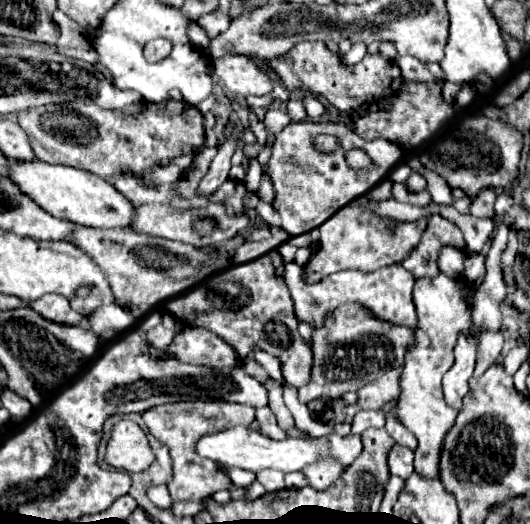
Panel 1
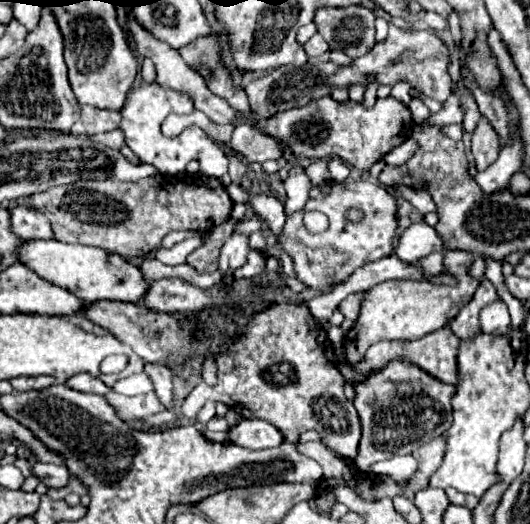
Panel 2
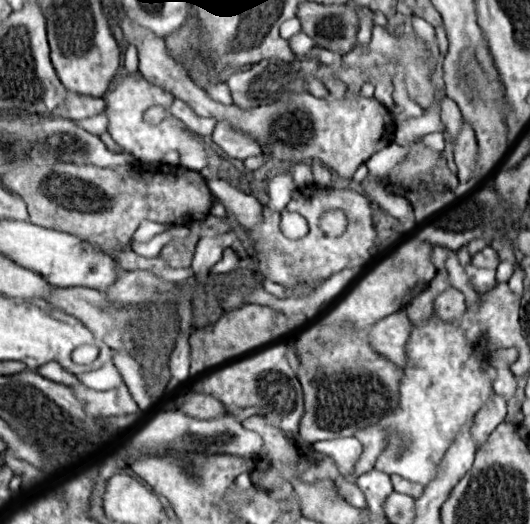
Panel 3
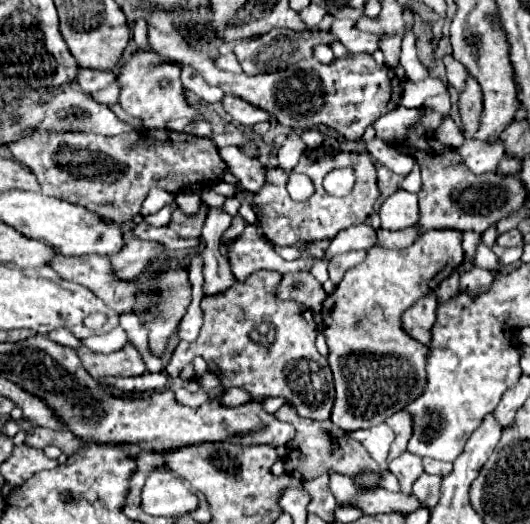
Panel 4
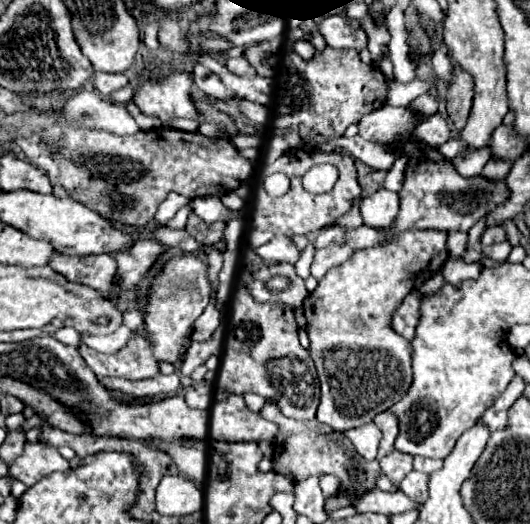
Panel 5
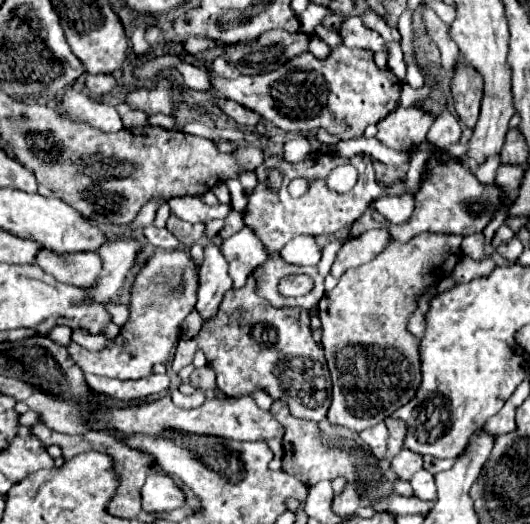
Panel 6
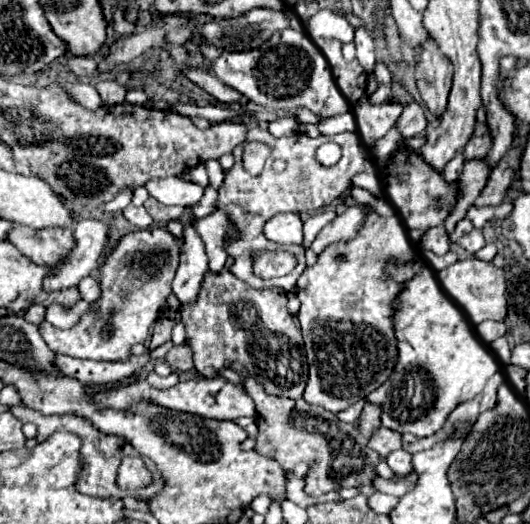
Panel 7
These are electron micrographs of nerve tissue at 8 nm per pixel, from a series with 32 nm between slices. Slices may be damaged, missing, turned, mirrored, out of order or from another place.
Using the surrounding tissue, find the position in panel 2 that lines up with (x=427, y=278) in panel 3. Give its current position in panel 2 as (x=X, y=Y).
(x=471, y=290)

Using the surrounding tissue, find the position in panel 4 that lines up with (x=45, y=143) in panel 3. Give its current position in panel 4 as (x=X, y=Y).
(x=55, y=115)

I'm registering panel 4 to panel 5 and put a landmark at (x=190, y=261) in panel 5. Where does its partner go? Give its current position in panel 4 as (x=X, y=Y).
(x=174, y=259)

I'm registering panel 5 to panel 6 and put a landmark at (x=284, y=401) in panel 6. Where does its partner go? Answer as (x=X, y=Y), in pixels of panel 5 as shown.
(x=271, y=400)

